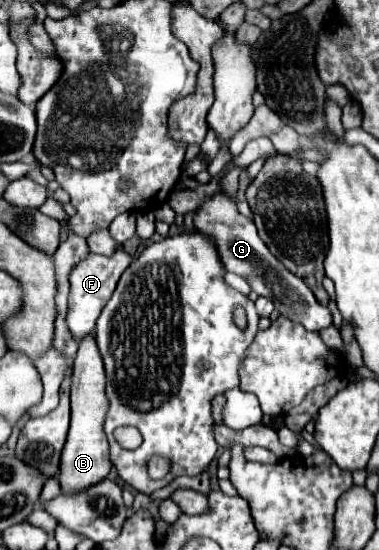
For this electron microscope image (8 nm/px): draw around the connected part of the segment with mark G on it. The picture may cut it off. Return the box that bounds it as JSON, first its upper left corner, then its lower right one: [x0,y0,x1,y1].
[194,192,332,332]

